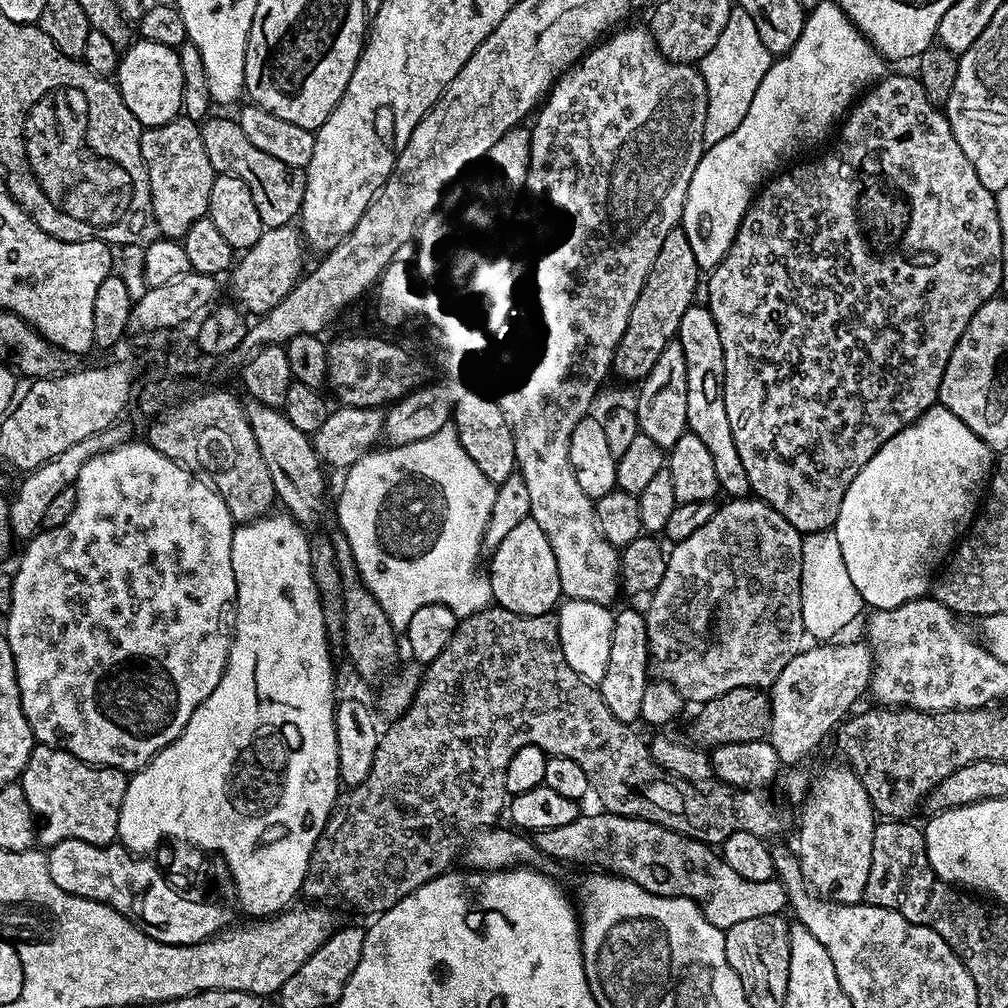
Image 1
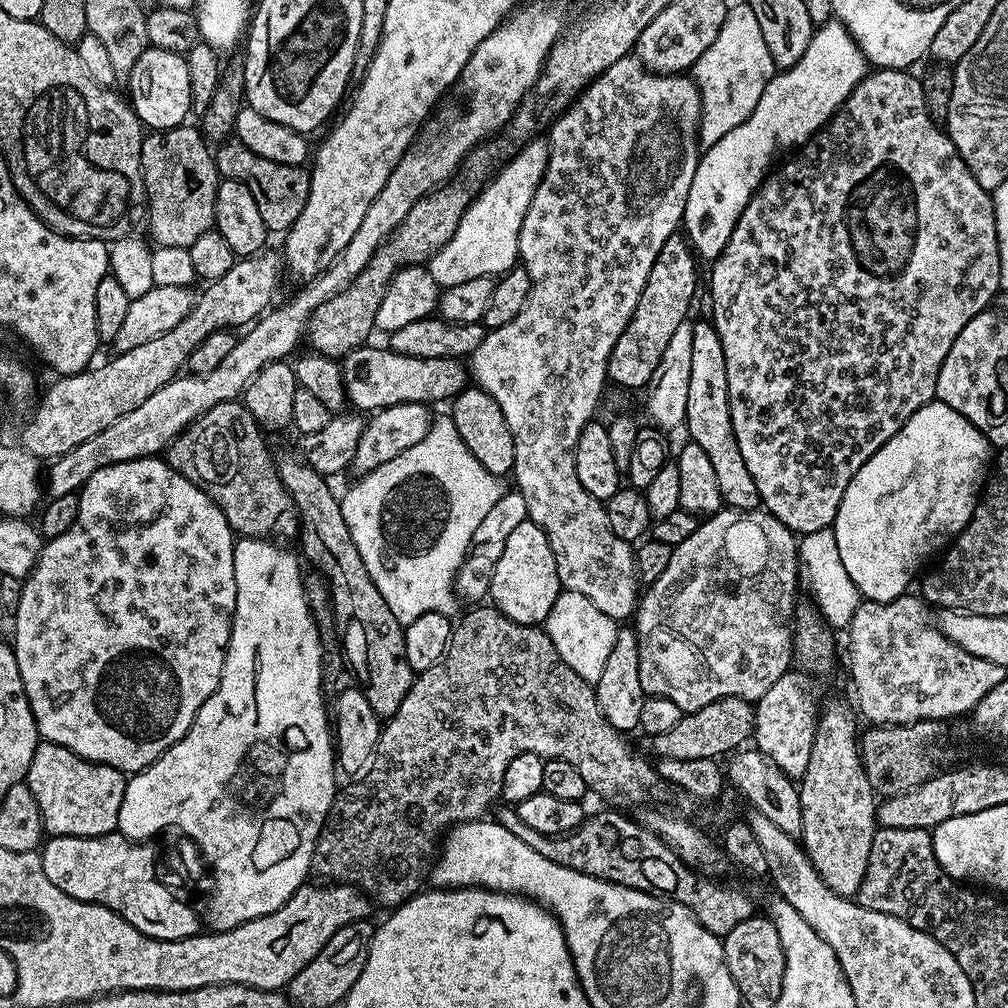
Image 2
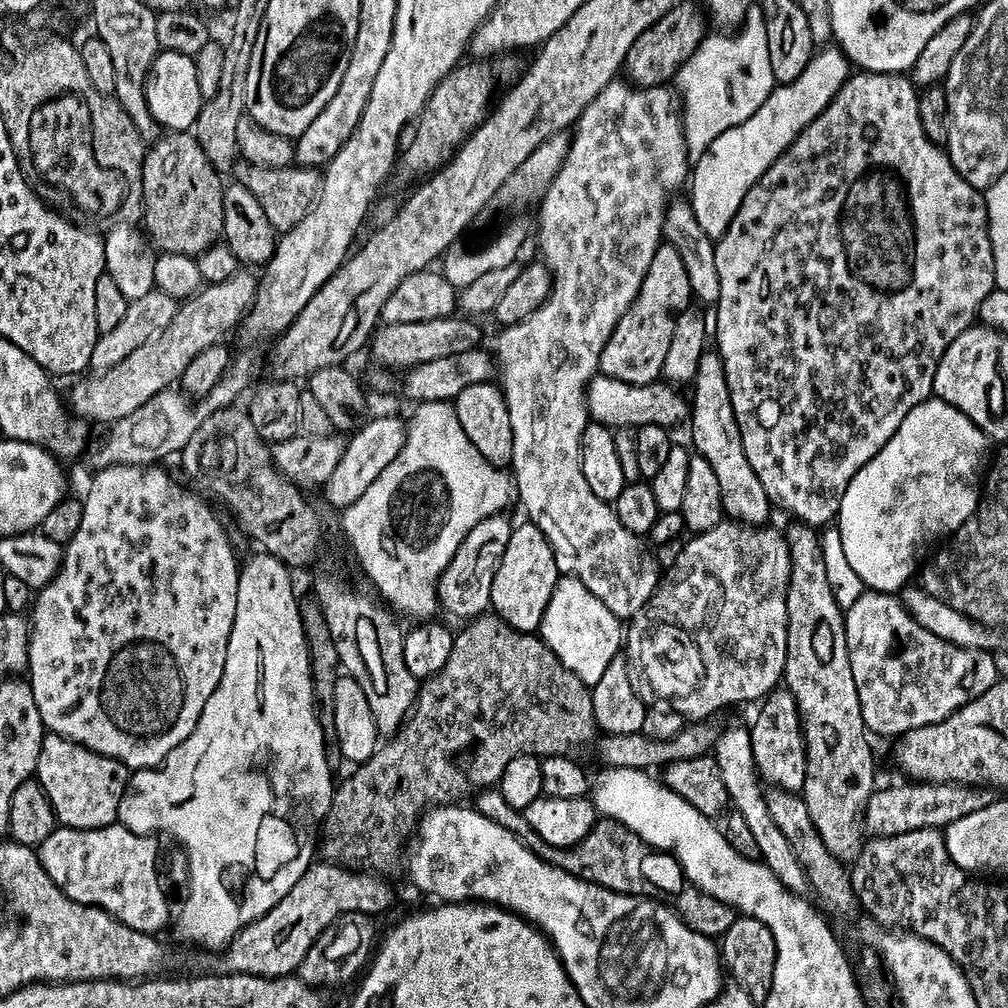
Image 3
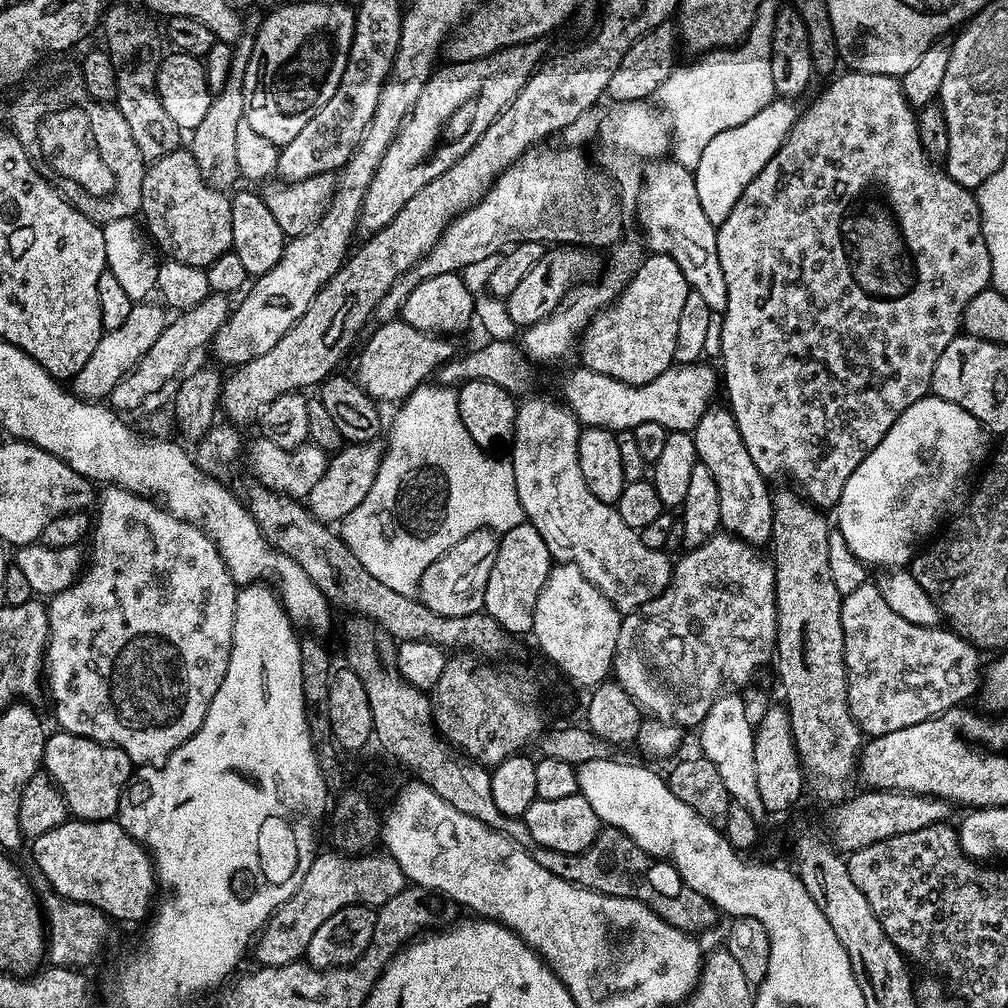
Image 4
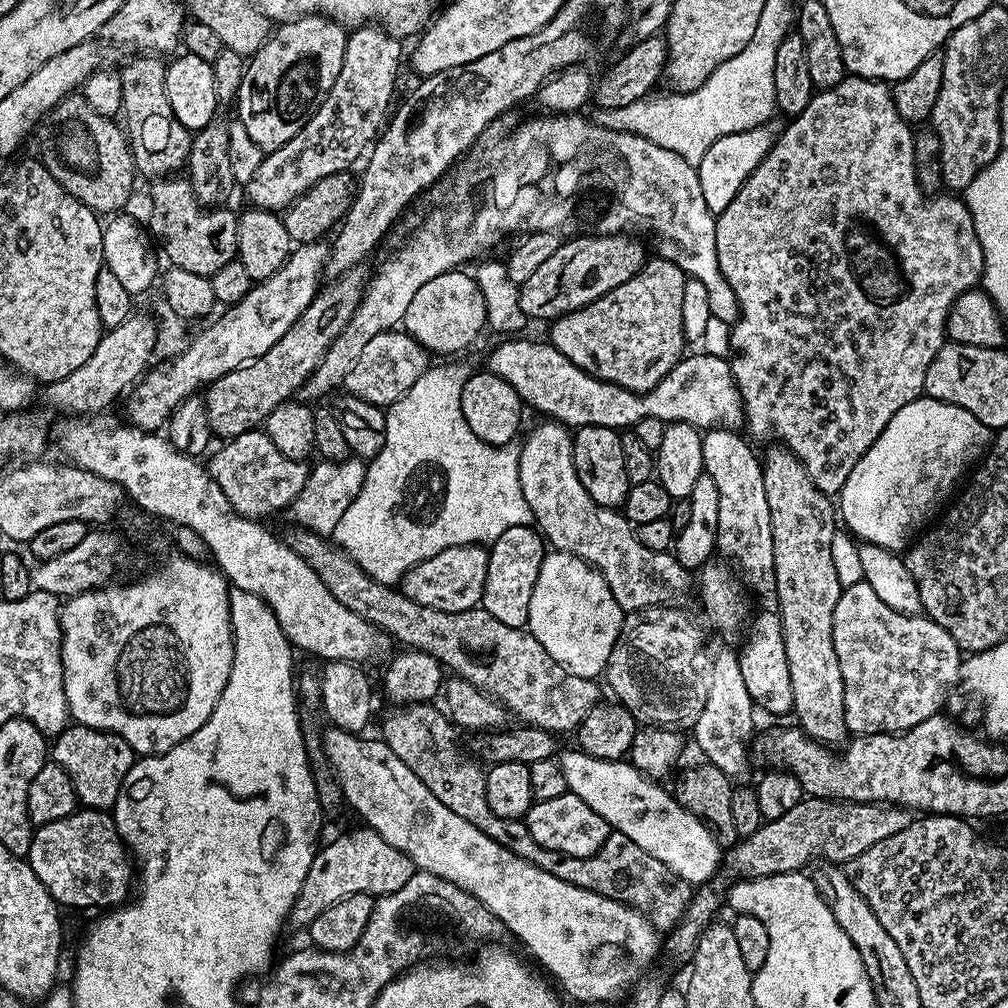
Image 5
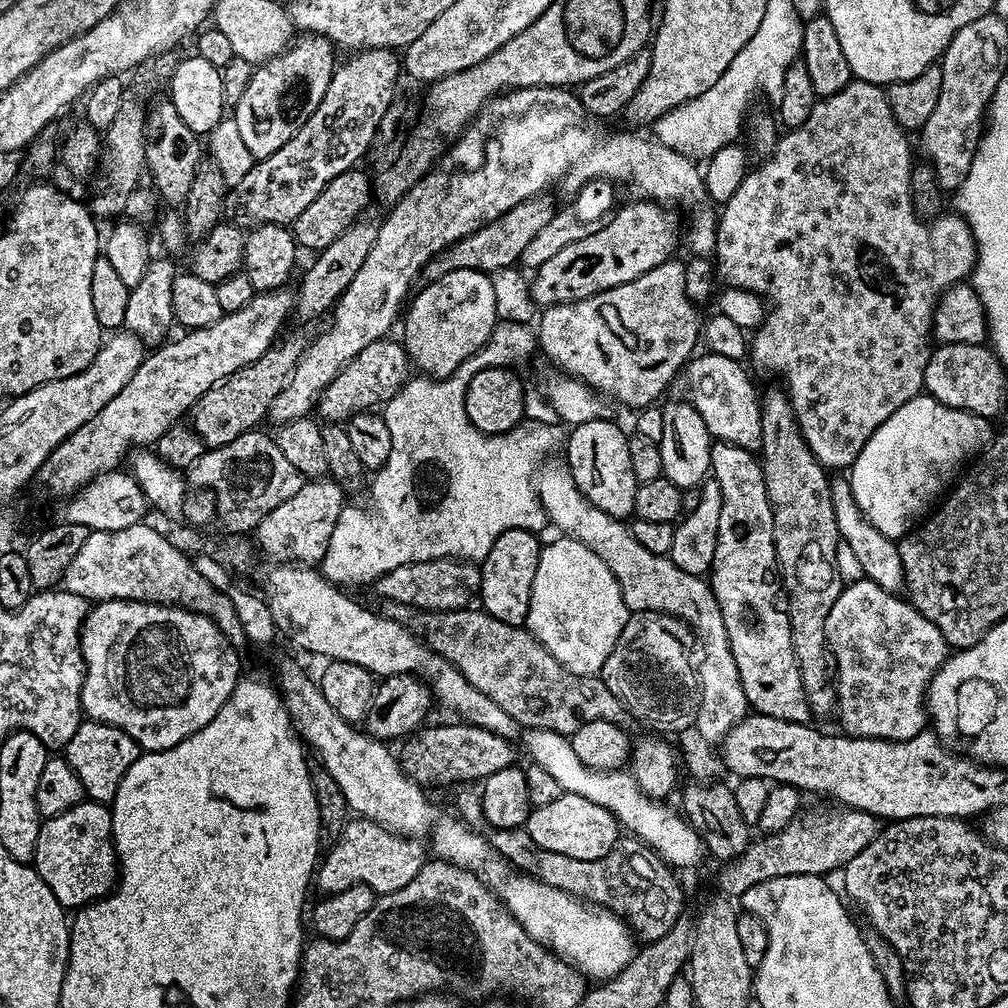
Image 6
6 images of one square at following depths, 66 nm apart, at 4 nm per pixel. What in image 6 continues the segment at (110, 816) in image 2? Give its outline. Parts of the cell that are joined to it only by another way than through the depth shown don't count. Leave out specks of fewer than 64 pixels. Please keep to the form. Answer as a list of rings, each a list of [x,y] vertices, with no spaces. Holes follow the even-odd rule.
[[[87,718],[81,719],[78,730],[74,730],[74,738],[70,738],[70,742],[62,750],[62,755],[70,762],[74,774],[82,778],[85,797],[98,804],[107,805],[111,805],[112,799],[118,794],[118,786],[126,770],[134,766],[134,762],[141,754],[138,742],[134,742],[134,738],[126,734],[126,730],[104,724],[101,720]]]

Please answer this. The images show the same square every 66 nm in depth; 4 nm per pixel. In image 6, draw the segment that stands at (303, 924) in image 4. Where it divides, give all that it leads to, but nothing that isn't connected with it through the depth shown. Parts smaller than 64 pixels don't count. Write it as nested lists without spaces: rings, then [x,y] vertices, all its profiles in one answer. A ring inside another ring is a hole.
[[[349,819],[340,837],[323,853],[314,873],[315,887],[320,887],[324,894],[341,892],[355,884],[370,886],[377,894],[402,890],[426,863],[425,845],[423,848],[417,840],[411,836],[397,836],[373,820]]]

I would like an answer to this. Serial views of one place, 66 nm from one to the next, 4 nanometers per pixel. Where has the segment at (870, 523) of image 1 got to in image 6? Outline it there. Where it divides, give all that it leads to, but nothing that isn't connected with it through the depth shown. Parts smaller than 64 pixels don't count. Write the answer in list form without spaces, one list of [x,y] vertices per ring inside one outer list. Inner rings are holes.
[[[915,396],[910,402],[906,402],[906,406],[894,410],[894,414],[890,414],[890,418],[886,418],[886,422],[882,422],[882,426],[878,426],[874,434],[870,434],[866,446],[862,446],[858,458],[850,465],[850,483],[854,502],[858,502],[858,510],[862,510],[870,526],[886,534],[886,538],[899,541],[907,536],[913,526],[919,525],[933,511],[934,505],[945,495],[949,485],[961,475],[965,467],[964,460],[971,461],[992,443],[992,424],[989,417],[961,408],[951,408],[938,402],[933,396]]]

